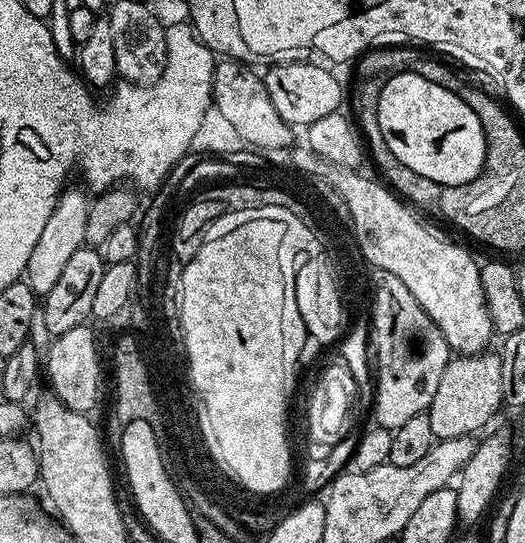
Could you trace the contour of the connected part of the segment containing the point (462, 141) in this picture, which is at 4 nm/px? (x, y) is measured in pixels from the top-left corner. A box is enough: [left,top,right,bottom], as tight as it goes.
[378,69,484,187]

